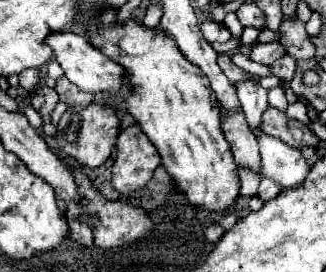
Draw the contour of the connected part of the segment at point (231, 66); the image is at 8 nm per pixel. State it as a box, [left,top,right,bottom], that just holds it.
[219,55,259,85]

